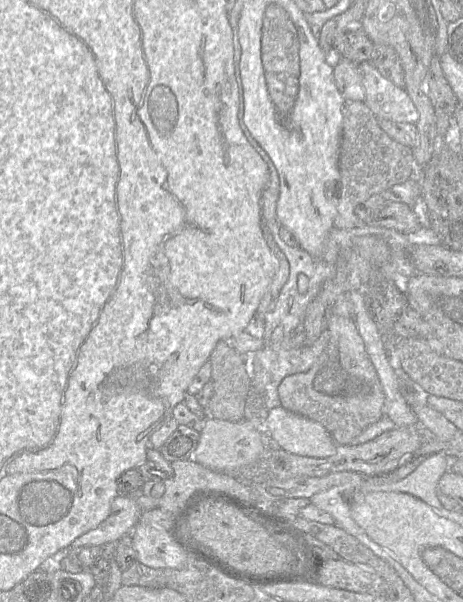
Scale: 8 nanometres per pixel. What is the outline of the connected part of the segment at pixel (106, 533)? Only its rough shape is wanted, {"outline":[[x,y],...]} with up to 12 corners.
{"outline":[[127,494],[112,501],[109,516],[76,538],[69,550],[117,542],[139,521]]}

